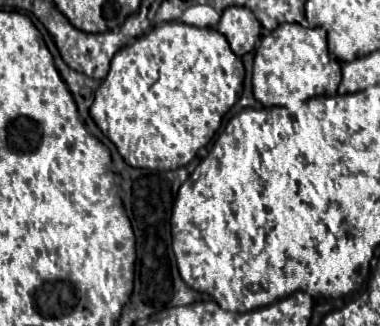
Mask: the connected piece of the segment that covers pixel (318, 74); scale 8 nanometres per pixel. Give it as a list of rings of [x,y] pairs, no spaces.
[[[281,24],[261,40],[255,51],[252,85],[253,96],[263,108],[281,106],[291,116],[297,116],[297,112],[303,110],[303,104],[313,96],[337,94],[337,86],[341,82],[341,64],[329,58],[326,36],[325,29],[321,27]]]

